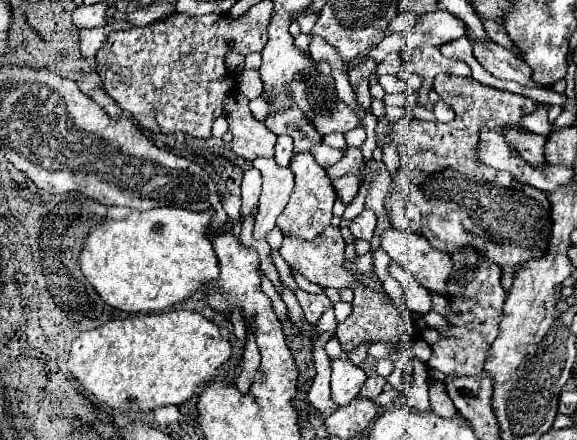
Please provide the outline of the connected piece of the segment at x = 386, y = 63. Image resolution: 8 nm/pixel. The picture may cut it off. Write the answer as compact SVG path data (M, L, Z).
M398 52L389 54L381 63L378 64L376 76L397 74L403 69L402 60Z

